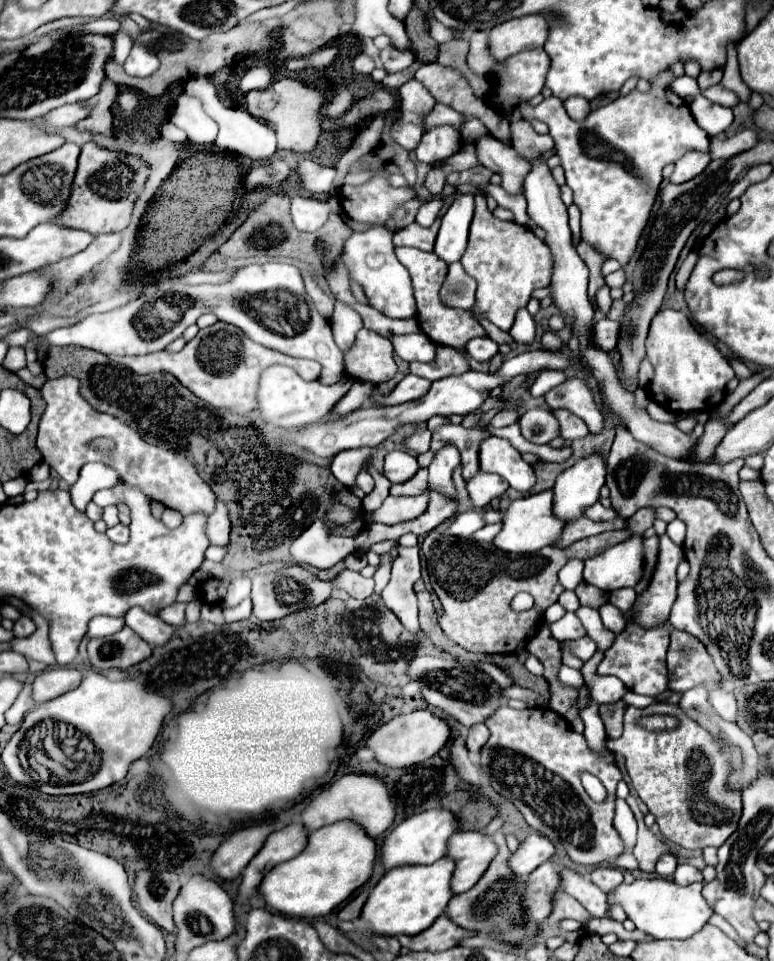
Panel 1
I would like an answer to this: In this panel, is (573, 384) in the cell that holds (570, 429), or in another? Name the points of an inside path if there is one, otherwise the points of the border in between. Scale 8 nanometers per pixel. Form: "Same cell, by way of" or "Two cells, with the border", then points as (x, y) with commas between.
Two cells, with the border (552, 409), (564, 408), (575, 414), (575, 416), (579, 416), (587, 425), (587, 428), (589, 428), (589, 432)

